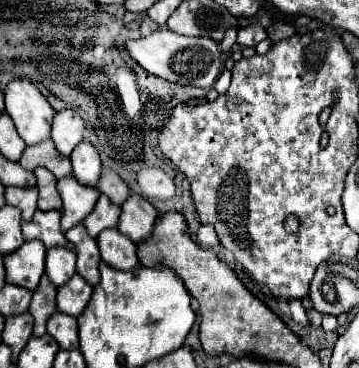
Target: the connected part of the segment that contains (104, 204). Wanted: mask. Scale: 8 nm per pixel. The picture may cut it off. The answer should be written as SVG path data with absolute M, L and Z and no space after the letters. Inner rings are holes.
M99 196L93 212L83 220L89 236L97 238L97 234L105 228L115 228L117 220L119 220L119 212L121 208L117 204L113 204L107 196Z

